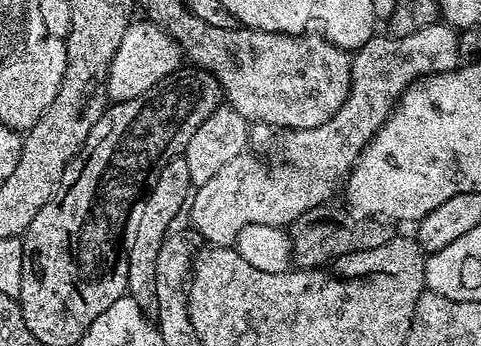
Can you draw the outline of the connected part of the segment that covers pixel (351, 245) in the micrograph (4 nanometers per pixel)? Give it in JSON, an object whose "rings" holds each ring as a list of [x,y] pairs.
{"rings":[[[312,208],[288,225],[291,260],[297,268],[324,268],[339,256],[383,246],[395,234],[394,229],[389,229],[392,227],[380,218],[353,218],[350,224],[344,224],[329,216],[321,217],[321,214],[321,208]]]}

